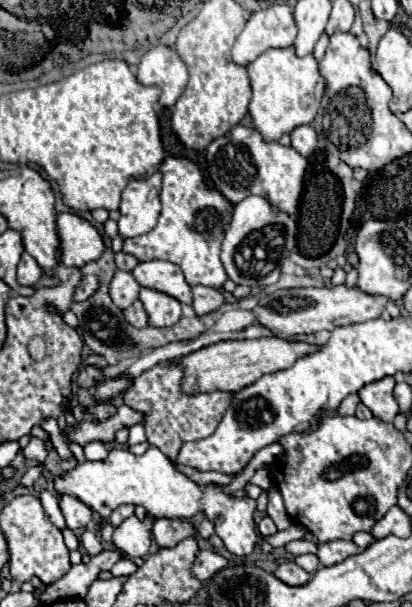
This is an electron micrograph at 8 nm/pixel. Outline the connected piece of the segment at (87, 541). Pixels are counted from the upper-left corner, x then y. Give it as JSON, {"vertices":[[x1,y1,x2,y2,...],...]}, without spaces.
{"vertices":[[84,530,82,536,80,536,80,542,82,542,82,546,86,548,86,552,90,556,94,556,94,554,98,554,102,550,102,542,98,540,98,536,92,530]]}

